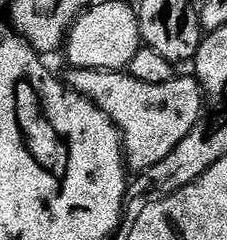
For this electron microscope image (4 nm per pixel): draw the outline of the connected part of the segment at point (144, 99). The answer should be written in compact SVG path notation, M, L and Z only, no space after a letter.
M74 68L68 74L69 87L99 106L99 110L103 110L103 114L107 114L107 118L111 118L113 125L121 132L121 146L125 150L125 162L130 173L148 172L163 162L163 158L167 158L167 154L171 154L171 150L175 150L175 146L191 134L195 125L202 123L203 93L192 75L178 75L171 82L152 84L139 82L139 78L124 71Z

